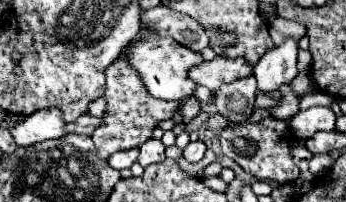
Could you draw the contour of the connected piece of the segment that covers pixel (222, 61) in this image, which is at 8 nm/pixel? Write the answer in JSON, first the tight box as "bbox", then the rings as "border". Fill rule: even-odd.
{"bbox":[188,57,252,91],"border":[[[226,57],[204,61],[188,71],[188,77],[194,83],[204,85],[210,91],[216,91],[222,83],[232,83],[248,75],[252,75],[252,67],[244,59],[226,59]]]}

